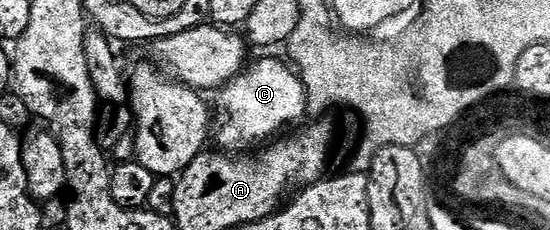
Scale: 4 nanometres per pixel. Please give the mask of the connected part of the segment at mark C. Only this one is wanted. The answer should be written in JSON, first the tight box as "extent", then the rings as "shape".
{"extent":[214,62,305,151],"shape":[[[256,62],[253,66],[251,63],[237,78],[231,78],[220,87],[216,110],[214,106],[214,140],[216,136],[221,151],[251,151],[275,139],[283,131],[280,130],[283,126],[305,117],[303,86],[297,75],[281,62]]]}

